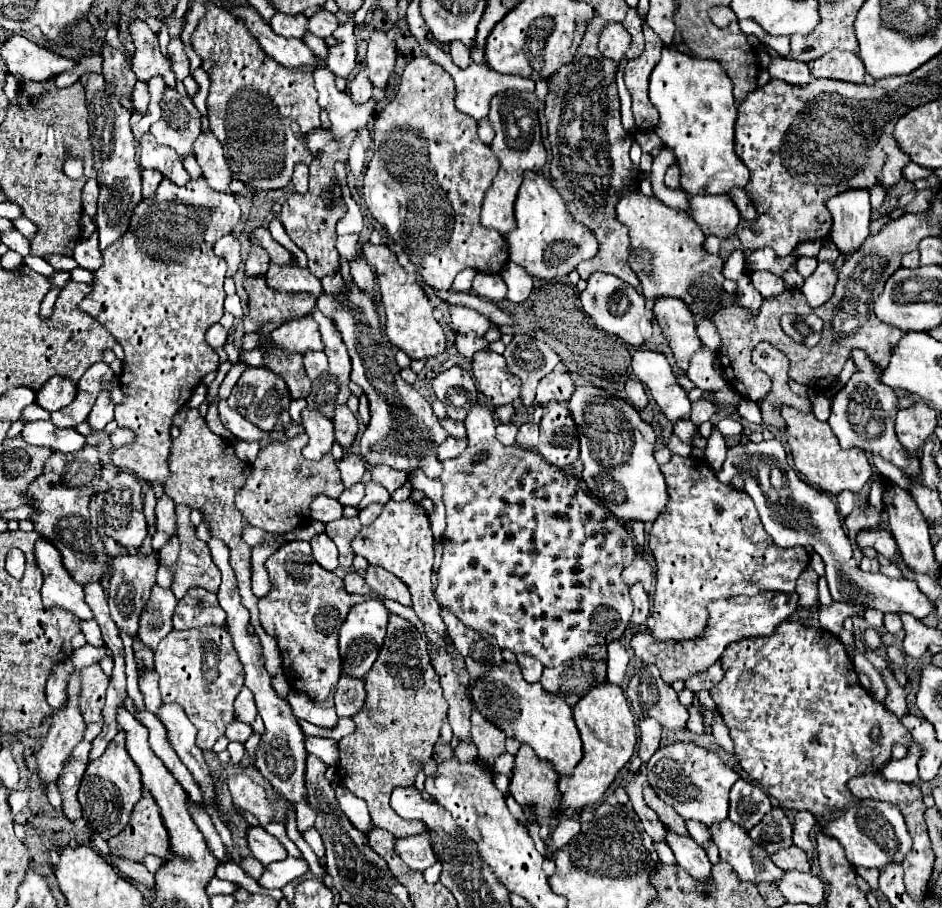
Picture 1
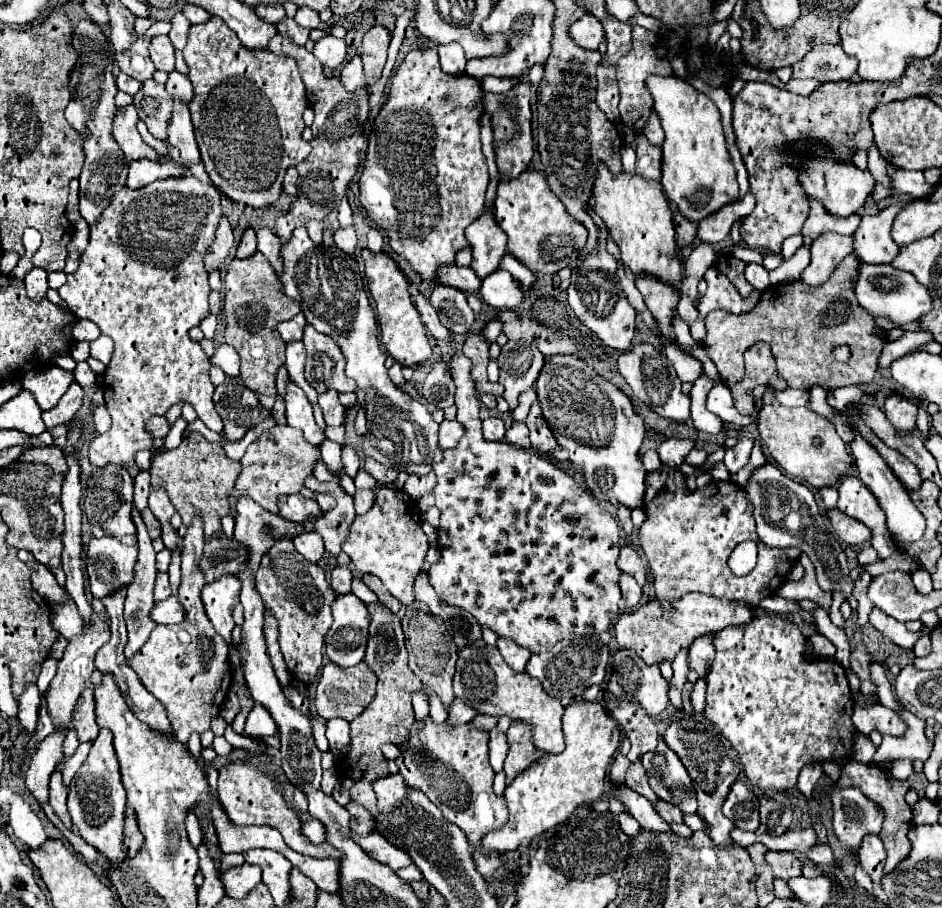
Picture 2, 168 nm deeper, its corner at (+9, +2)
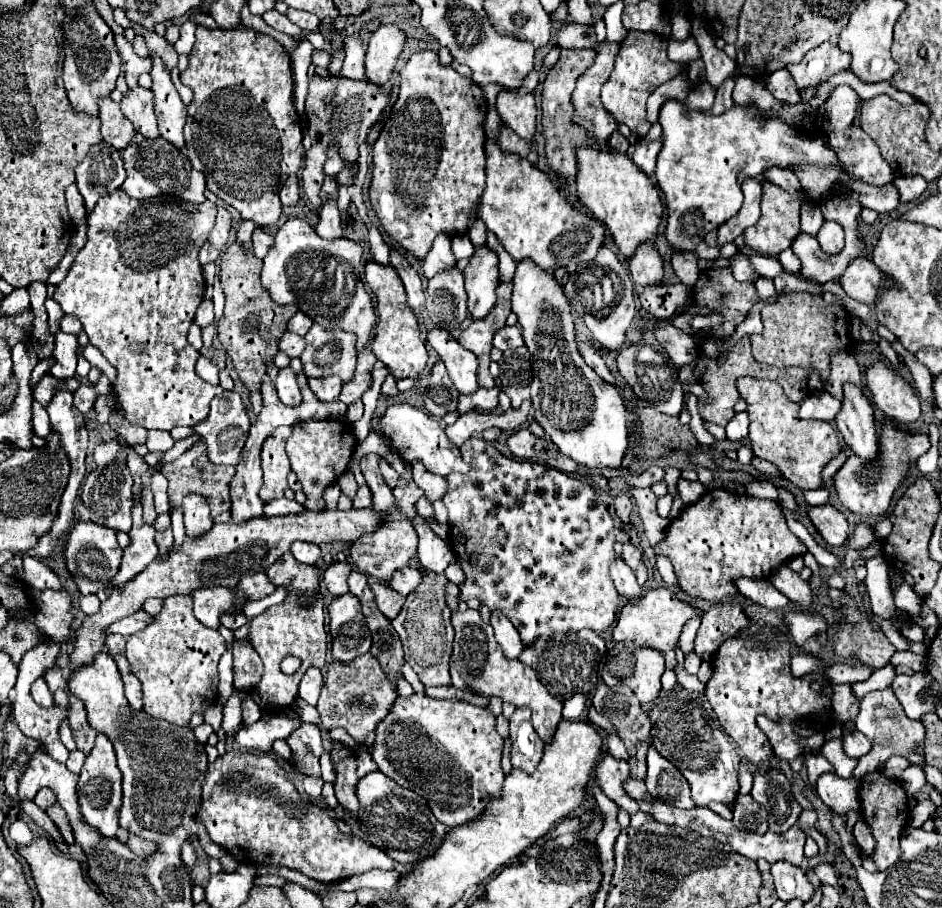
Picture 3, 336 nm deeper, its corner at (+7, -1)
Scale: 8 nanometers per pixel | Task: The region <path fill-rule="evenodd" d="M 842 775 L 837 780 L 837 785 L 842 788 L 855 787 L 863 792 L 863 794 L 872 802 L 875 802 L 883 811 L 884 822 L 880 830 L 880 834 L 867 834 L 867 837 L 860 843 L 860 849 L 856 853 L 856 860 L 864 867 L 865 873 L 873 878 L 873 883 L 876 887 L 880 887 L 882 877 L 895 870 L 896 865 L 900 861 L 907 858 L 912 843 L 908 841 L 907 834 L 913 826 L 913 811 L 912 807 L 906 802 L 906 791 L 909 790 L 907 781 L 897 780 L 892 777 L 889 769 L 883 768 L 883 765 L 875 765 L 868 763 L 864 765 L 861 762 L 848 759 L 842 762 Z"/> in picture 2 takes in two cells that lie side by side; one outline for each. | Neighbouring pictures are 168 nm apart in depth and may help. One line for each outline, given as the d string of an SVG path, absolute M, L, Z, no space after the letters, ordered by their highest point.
M848 759L842 762L841 767L842 775L836 784L842 788L855 787L861 790L869 800L875 802L883 811L884 822L880 830L879 838L883 842L884 851L886 851L883 871L885 874L889 874L892 870L895 870L896 865L899 865L900 861L908 857L910 849L912 849L912 843L908 841L907 834L911 826L913 826L913 811L905 799L906 791L909 790L909 784L907 781L893 778L889 769L883 768L883 765L876 766L871 763L864 765L861 762Z
M867 834L867 837L860 843L860 849L858 849L855 857L859 864L864 867L865 873L873 878L876 887L880 887L882 877L885 876L883 868L886 851L884 851L884 845L879 835Z

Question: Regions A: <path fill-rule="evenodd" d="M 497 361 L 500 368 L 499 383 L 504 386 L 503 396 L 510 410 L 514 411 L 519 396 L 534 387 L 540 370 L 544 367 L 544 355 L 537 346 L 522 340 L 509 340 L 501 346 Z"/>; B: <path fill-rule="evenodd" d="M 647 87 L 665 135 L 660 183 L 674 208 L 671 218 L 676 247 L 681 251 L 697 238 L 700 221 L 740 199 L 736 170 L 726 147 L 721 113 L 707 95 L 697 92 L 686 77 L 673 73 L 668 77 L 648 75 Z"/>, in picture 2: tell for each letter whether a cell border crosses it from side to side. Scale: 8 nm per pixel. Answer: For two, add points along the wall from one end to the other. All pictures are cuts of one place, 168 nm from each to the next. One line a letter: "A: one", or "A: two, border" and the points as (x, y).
A: one
B: two, border (674, 209), (676, 208), (697, 226)

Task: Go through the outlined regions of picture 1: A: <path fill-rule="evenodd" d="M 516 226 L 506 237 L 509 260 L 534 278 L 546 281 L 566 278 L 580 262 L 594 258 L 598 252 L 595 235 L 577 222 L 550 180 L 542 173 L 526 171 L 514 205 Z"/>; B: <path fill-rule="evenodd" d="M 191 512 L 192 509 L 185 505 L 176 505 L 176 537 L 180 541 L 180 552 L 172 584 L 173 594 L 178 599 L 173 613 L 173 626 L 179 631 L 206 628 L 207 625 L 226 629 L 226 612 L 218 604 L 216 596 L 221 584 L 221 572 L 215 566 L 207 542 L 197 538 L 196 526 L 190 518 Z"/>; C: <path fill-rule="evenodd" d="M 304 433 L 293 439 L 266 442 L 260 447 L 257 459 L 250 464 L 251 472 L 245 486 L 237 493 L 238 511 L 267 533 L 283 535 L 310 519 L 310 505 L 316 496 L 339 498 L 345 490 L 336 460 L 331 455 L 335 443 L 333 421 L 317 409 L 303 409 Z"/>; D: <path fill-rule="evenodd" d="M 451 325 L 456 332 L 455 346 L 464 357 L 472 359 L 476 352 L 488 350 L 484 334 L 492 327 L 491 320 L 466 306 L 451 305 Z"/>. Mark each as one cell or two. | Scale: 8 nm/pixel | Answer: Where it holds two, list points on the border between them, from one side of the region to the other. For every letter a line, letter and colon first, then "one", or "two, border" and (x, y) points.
A: one
B: two, border (215, 593), (200, 586), (193, 586), (178, 599)
C: two, border (303, 433), (307, 436), (307, 442), (301, 452), (306, 458), (318, 460), (329, 453)
D: two, border (456, 333), (473, 332), (483, 337)

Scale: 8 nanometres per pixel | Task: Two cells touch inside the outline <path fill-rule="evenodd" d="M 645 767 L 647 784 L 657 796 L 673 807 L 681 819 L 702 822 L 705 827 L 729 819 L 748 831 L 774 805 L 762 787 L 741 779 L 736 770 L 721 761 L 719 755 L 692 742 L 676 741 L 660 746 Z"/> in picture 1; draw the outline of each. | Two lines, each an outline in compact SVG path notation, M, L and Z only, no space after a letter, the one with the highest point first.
M676 741L672 744L660 746L653 757L645 764L645 767L648 778L647 784L650 785L650 788L653 788L657 796L660 796L661 800L675 809L681 819L702 822L705 827L728 819L731 787L739 780L740 775L736 770L726 766L715 752L701 748L701 746L692 742Z
M739 778L731 787L728 819L748 831L760 822L773 805L773 800L762 787Z

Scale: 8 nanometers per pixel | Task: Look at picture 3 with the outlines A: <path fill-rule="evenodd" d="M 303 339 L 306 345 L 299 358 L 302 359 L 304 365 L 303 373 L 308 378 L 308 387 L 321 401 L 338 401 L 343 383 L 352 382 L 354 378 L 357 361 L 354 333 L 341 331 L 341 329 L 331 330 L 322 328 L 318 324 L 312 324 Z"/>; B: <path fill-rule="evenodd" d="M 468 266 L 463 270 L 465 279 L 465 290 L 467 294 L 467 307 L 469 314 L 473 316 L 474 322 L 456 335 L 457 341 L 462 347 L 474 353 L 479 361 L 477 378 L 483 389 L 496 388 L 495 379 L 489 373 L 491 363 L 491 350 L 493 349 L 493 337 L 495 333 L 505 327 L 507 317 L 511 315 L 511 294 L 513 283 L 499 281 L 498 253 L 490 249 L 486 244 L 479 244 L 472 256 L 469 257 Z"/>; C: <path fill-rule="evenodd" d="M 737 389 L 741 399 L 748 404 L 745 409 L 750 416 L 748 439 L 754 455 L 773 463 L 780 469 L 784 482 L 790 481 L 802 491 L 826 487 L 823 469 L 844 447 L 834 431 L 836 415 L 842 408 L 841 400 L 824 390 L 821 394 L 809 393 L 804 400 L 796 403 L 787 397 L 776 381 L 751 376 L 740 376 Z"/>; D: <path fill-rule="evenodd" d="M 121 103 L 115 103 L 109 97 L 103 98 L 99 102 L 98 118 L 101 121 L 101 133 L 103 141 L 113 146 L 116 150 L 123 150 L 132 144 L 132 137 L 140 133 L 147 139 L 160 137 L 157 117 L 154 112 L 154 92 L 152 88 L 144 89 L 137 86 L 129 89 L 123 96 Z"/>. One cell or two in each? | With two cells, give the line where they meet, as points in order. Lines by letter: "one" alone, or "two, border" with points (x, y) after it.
A: two, border (308, 378), (336, 375), (343, 382)
B: two, border (499, 282), (496, 287), (495, 303), (482, 318), (474, 320)
C: two, border (799, 403), (798, 414), (801, 417), (833, 423)
D: two, border (119, 104), (119, 109), (130, 121), (136, 132)

